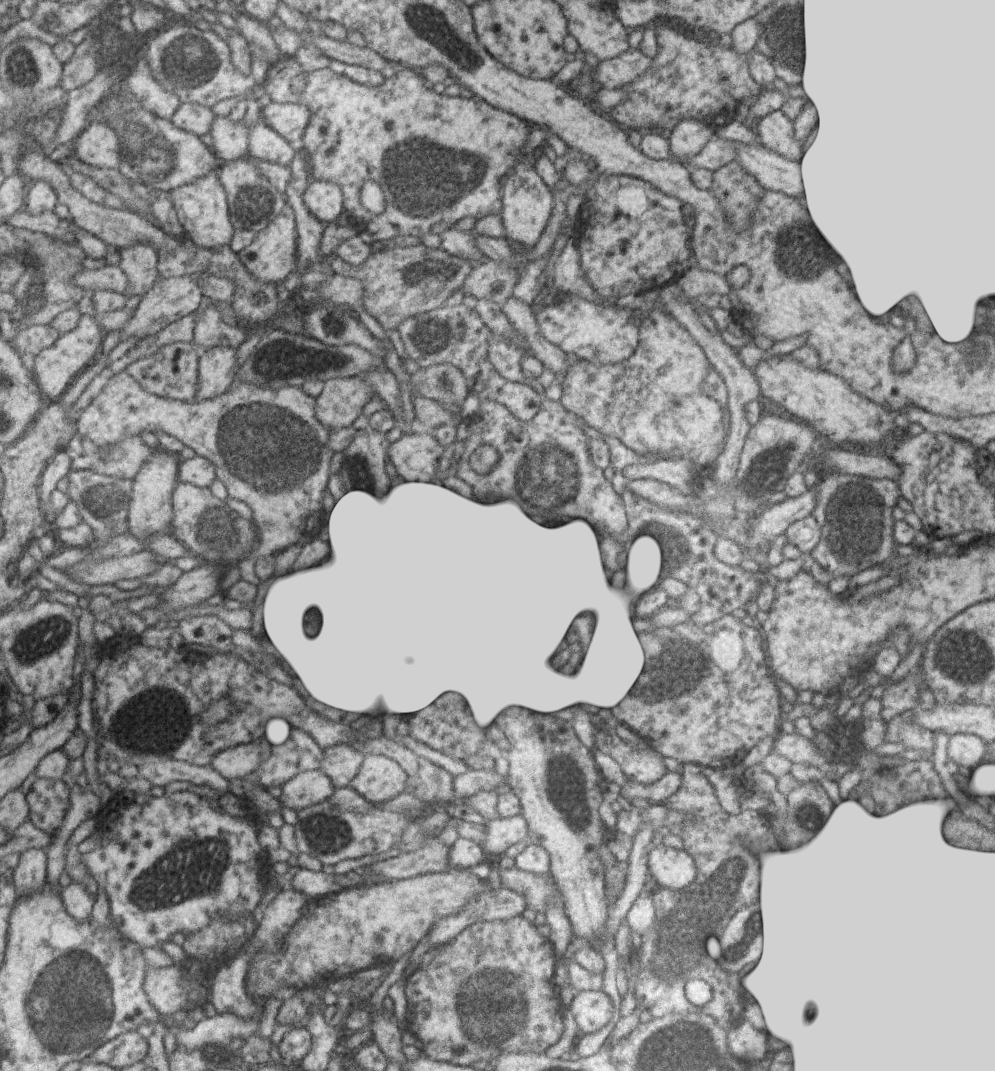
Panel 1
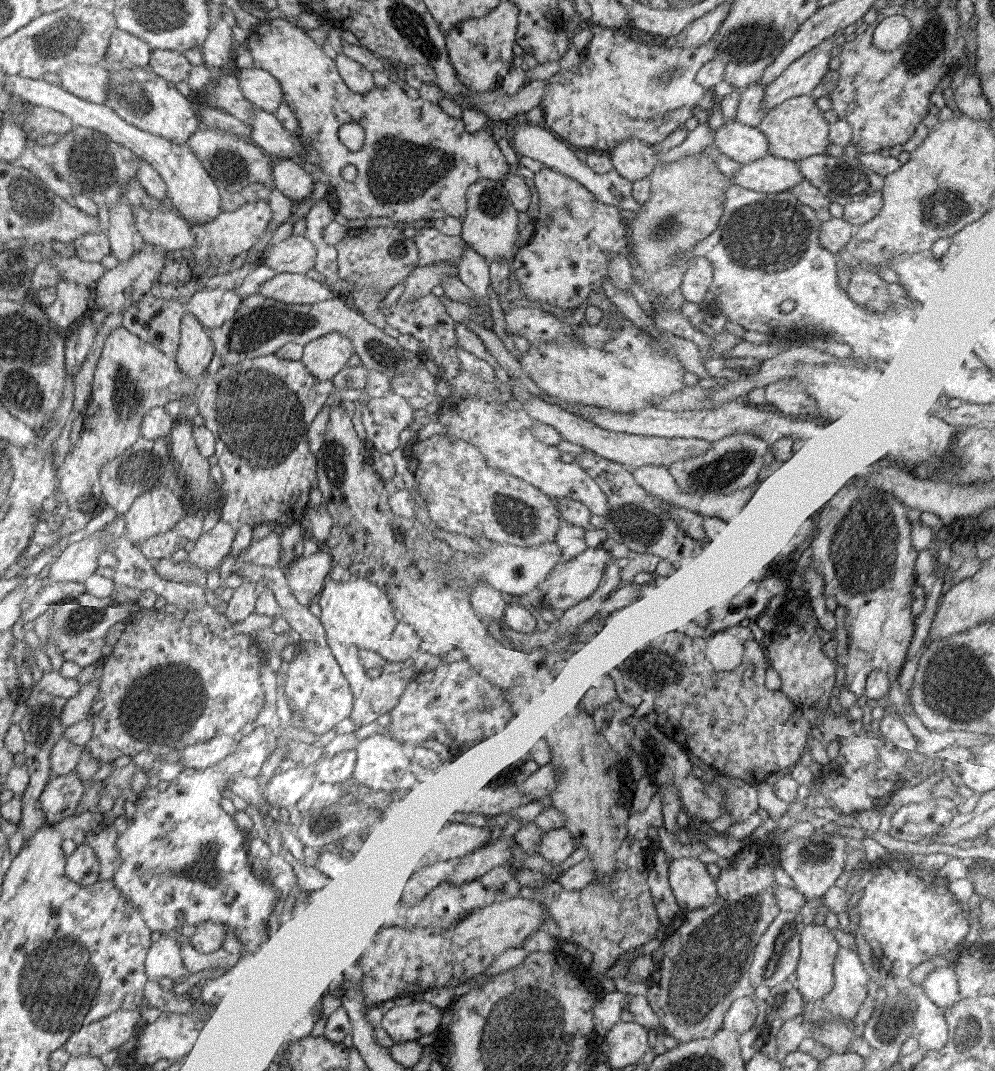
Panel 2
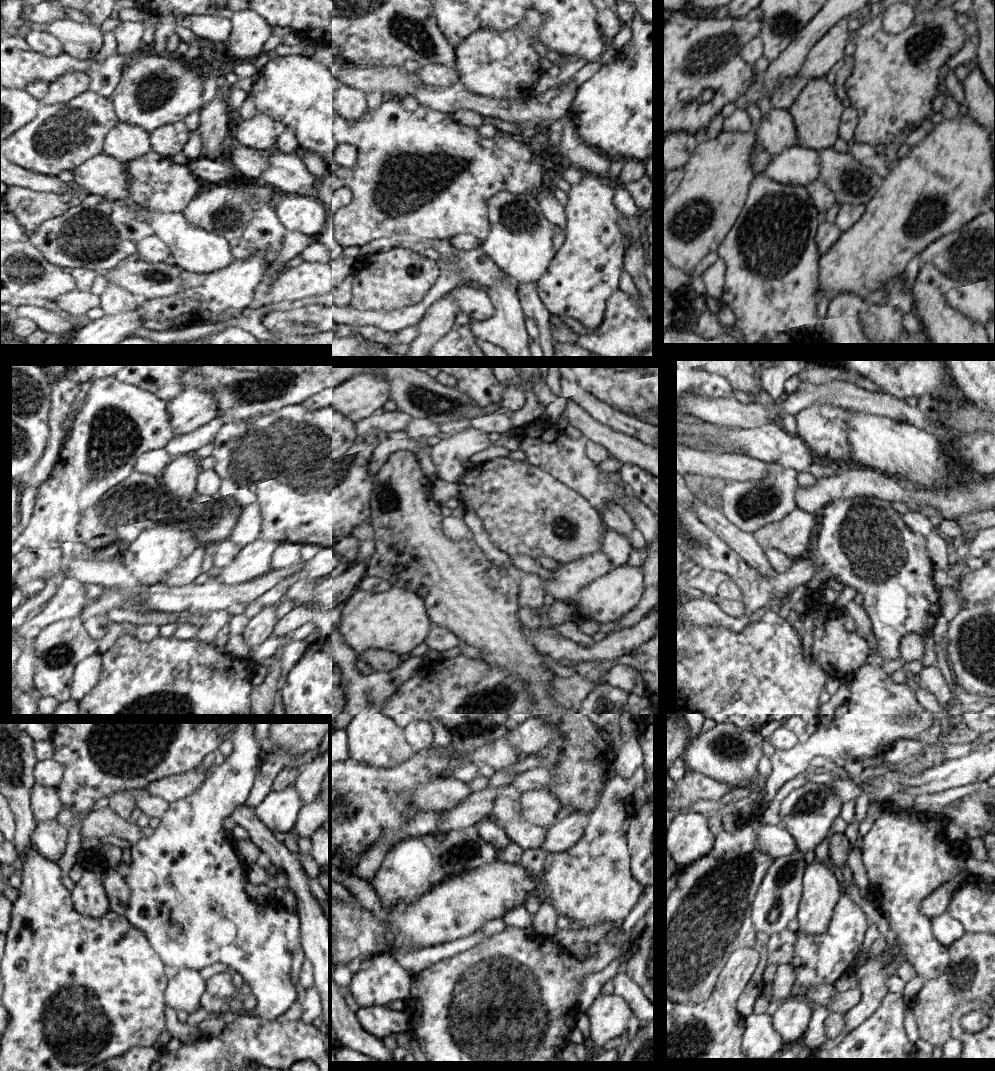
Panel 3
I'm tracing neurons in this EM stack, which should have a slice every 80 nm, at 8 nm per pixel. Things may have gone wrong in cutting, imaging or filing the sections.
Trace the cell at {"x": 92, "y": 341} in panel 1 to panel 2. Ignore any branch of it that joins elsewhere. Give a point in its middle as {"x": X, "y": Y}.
{"x": 72, "y": 299}

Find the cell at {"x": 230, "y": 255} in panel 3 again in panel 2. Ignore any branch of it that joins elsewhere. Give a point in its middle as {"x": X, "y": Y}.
{"x": 195, "y": 194}

